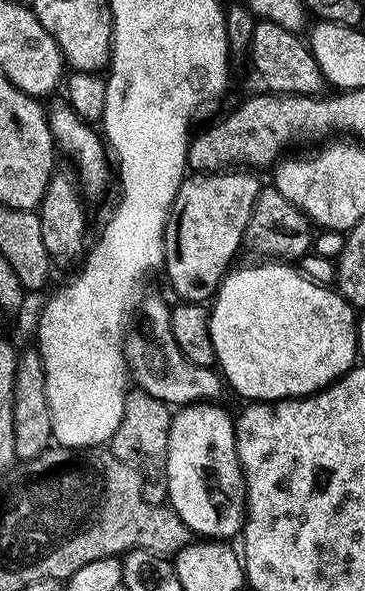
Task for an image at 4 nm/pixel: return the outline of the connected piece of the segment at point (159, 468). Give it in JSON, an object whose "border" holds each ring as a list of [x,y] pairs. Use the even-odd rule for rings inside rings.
{"border":[[[141,390],[127,391],[124,402],[124,414],[120,426],[116,426],[114,436],[108,442],[109,451],[114,453],[120,462],[130,464],[142,475],[144,498],[153,504],[166,504],[166,451],[170,433],[171,409],[164,402],[152,398],[152,394]]]}

